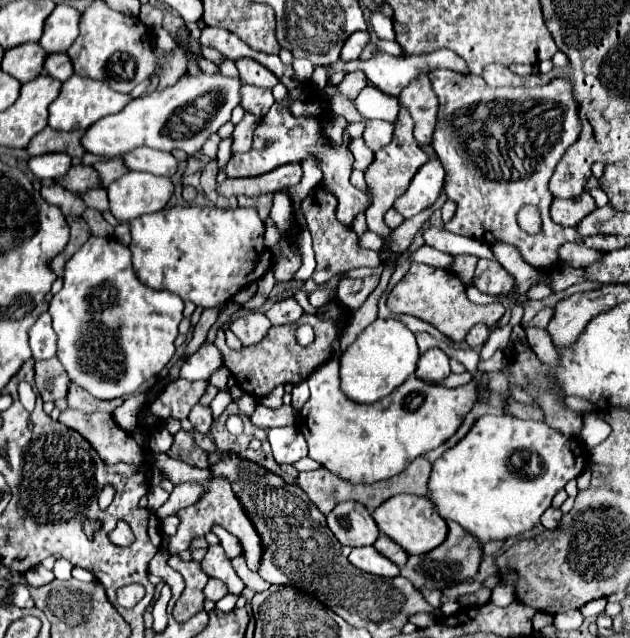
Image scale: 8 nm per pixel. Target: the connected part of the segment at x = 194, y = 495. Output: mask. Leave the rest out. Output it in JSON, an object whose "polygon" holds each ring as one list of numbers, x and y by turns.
{"polygon":[[182,482,176,484,170,498,155,512,156,516,163,520,168,516,175,515,178,510,196,504,204,496,204,486,198,482]]}

